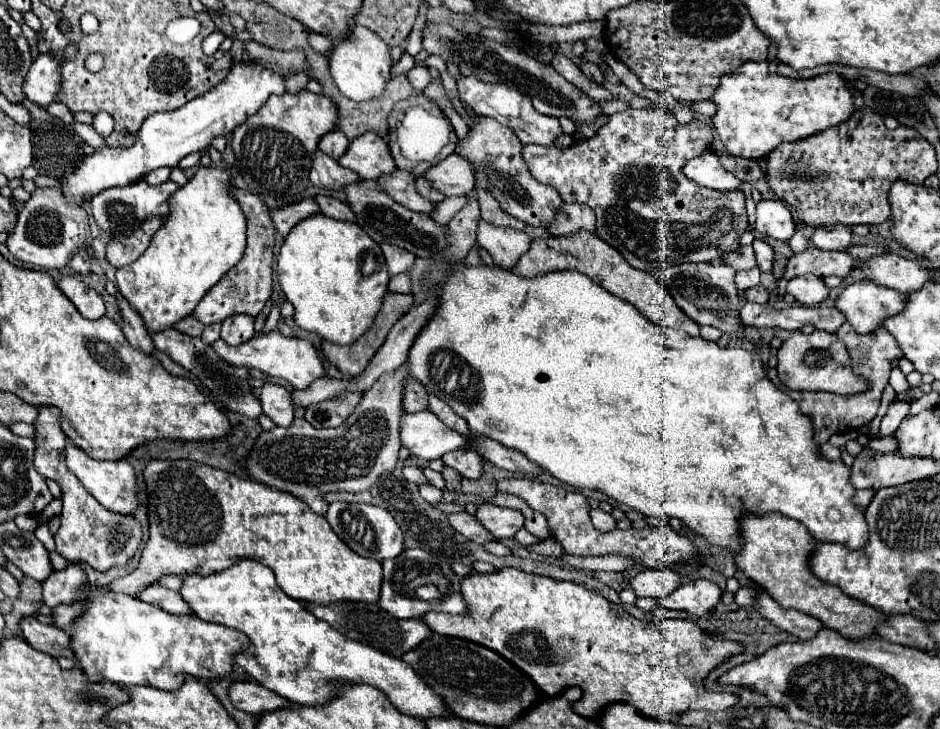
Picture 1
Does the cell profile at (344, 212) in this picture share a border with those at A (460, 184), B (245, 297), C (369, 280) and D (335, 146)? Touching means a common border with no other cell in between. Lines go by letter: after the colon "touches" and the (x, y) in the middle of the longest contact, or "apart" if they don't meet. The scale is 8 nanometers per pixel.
A: apart
B: apart
C: touches (336, 218)
D: apart

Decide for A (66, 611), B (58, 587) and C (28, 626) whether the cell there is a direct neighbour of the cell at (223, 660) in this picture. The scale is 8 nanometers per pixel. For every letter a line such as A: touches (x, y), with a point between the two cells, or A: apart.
A: touches (77, 615)
B: touches (85, 592)
C: touches (70, 644)

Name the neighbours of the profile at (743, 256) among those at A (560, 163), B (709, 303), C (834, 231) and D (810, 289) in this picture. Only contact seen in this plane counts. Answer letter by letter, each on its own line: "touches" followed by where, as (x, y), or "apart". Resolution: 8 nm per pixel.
A: touches (725, 254)
B: touches (724, 264)
C: apart
D: apart

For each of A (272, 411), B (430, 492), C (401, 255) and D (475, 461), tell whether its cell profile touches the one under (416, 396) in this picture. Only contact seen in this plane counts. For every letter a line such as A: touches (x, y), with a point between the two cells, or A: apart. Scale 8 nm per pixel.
A: apart
B: apart
C: apart
D: apart

